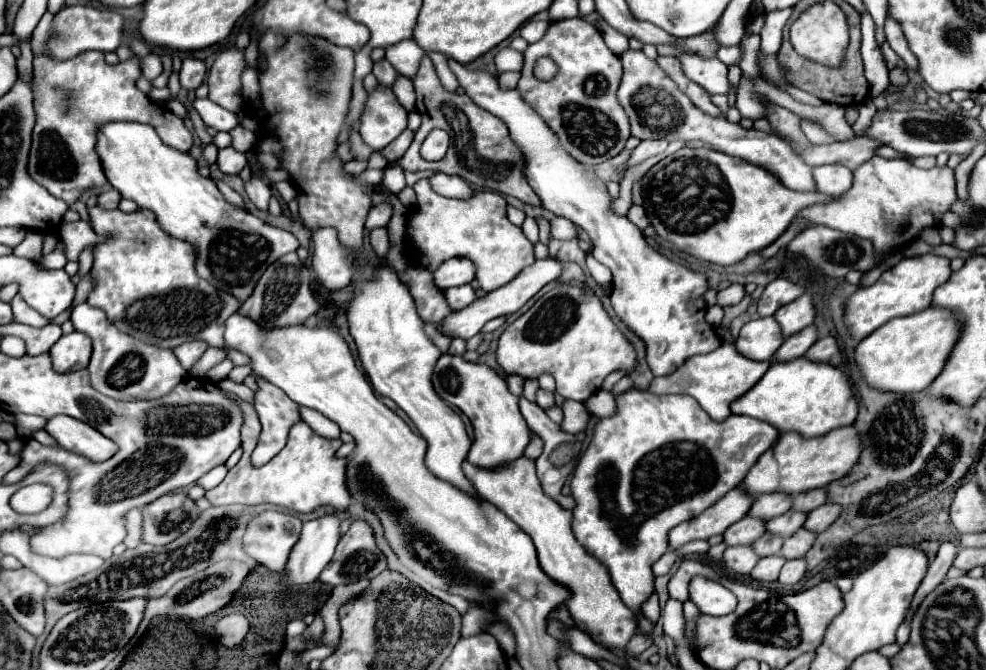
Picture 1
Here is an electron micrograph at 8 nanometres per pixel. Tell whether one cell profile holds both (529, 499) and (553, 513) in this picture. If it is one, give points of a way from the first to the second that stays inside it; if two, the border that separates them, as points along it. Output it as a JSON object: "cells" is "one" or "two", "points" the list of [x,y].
{"cells":"one","points":[[546,511]]}

